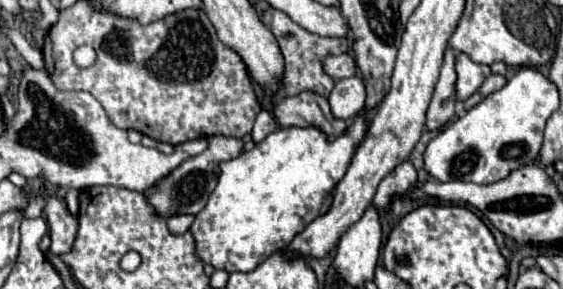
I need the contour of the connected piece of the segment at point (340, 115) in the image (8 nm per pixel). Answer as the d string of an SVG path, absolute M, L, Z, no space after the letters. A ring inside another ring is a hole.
M353 75L335 83L329 95L331 113L337 119L351 119L353 115L361 113L365 107L365 83L361 77Z

